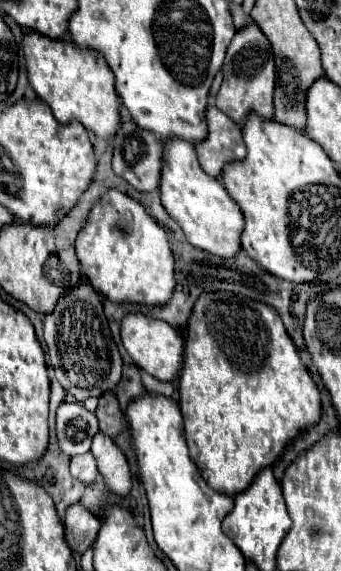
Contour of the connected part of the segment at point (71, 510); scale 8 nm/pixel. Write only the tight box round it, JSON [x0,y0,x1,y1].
[65,503,101,553]

